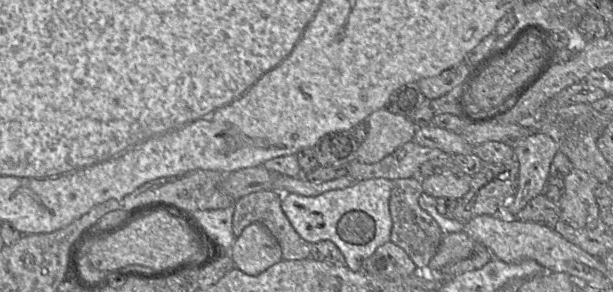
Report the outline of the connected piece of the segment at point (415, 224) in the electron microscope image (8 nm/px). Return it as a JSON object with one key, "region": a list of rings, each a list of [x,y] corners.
{"region":[[[420,177],[392,181],[393,188],[389,199],[392,219],[390,241],[402,248],[417,268],[425,268],[436,253],[444,233],[434,218],[419,206],[419,197],[423,193]]]}

